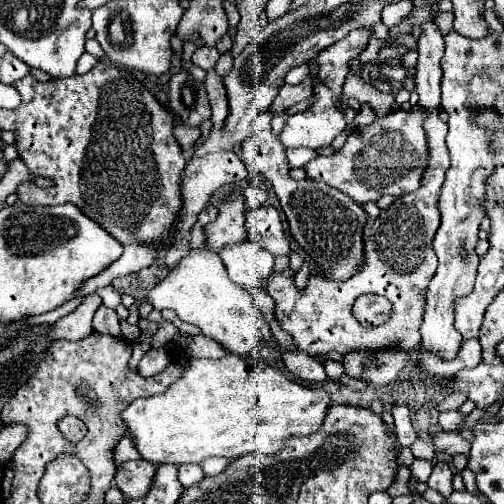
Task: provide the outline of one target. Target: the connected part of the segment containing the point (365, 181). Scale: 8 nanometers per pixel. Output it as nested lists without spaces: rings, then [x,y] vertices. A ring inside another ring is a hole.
[[[418,106],[376,118],[370,126],[354,130],[336,154],[310,160],[304,166],[306,178],[344,192],[360,206],[376,202],[384,194],[402,196],[406,192],[414,192],[420,186],[420,178],[428,162],[426,132],[422,128],[424,118],[426,114]]]

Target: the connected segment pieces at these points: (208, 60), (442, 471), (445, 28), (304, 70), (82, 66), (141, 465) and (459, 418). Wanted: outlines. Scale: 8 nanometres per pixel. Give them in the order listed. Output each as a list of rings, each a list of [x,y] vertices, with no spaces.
[[[200,46],[196,48],[196,52],[192,54],[192,62],[204,70],[208,68],[214,68],[216,66],[216,60],[218,60],[218,50],[214,46]]]
[[[438,462],[432,468],[432,474],[428,478],[428,488],[440,492],[444,498],[448,498],[452,494],[452,470],[448,468],[448,464]]]
[[[440,12],[438,20],[436,20],[436,26],[446,36],[452,30],[452,22],[454,22],[454,14],[452,12]]]
[[[302,64],[301,66],[296,66],[296,68],[292,68],[288,74],[286,74],[286,78],[284,78],[285,83],[289,85],[297,85],[302,82],[309,75],[309,67],[308,64]]]
[[[84,52],[82,56],[80,56],[80,60],[78,60],[78,68],[76,68],[76,74],[86,74],[88,70],[92,70],[94,68],[94,64],[96,64],[98,60],[94,58],[94,56],[90,56],[88,52]]]
[[[134,460],[134,462],[122,462],[116,468],[116,476],[114,476],[114,484],[122,490],[124,496],[128,498],[142,498],[150,486],[152,486],[152,478],[154,478],[154,464],[146,462],[146,460]]]
[[[458,410],[442,412],[442,414],[440,414],[440,418],[438,418],[438,422],[440,422],[440,426],[442,426],[442,428],[458,428],[458,426],[462,426],[462,424],[464,424],[464,420],[466,420],[466,416],[464,416],[464,414],[460,414]]]

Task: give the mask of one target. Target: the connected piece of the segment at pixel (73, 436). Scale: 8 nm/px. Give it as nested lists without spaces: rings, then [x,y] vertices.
[[[64,416],[58,426],[60,426],[60,432],[64,434],[64,438],[73,445],[76,445],[86,436],[86,424],[80,418]]]

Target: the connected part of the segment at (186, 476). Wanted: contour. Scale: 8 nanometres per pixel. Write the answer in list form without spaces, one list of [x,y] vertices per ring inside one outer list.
[[[182,464],[178,466],[178,480],[184,488],[198,484],[204,478],[204,472],[198,464]]]

